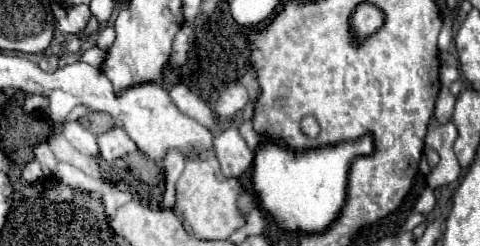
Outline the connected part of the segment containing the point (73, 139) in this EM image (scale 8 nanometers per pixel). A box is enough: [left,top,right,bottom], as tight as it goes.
[63,121,99,155]

